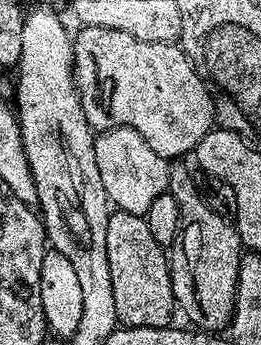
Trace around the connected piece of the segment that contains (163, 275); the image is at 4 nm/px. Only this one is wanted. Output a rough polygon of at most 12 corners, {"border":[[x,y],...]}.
{"border":[[110,211],[107,270],[127,328],[168,328],[169,256],[145,216]]}

